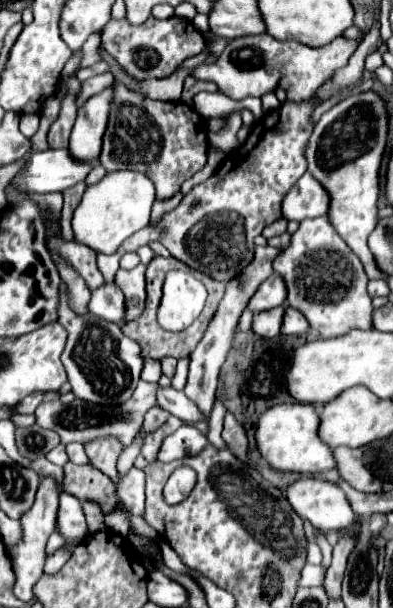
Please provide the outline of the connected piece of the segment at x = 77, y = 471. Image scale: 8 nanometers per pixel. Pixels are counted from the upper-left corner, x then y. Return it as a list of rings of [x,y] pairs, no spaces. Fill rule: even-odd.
[[[67,463],[63,467],[63,491],[75,495],[81,501],[91,501],[99,505],[103,515],[113,513],[117,507],[123,507],[121,499],[115,495],[113,481],[95,467]]]

